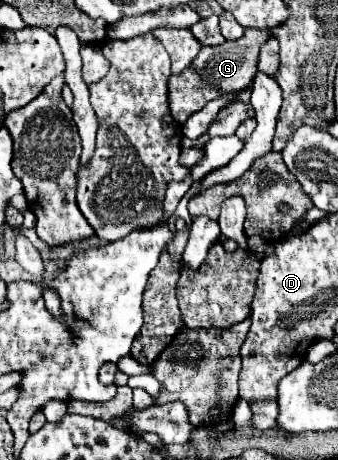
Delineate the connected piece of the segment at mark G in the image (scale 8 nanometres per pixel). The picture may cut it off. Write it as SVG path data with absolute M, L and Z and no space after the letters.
M246 29L246 33L236 41L226 41L216 47L202 47L188 69L170 77L168 99L174 121L184 123L192 113L200 111L204 103L216 99L220 93L246 89L258 71L258 51L268 37L272 37L272 33L266 29Z

